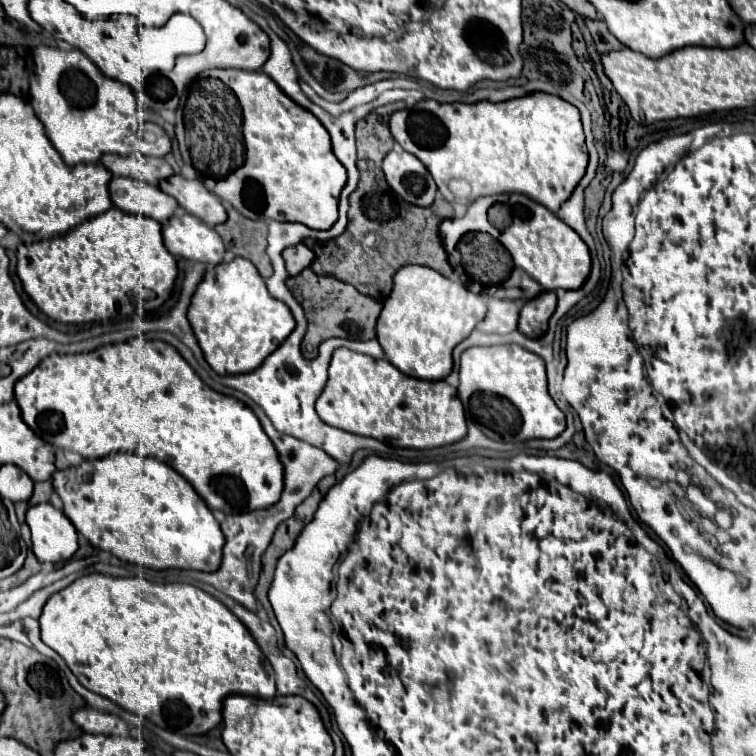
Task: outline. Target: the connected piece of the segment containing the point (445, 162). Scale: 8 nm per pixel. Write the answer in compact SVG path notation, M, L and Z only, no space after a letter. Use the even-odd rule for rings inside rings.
M529 94L499 104L439 104L435 100L421 100L411 110L395 112L389 126L393 138L425 164L443 198L463 206L469 206L481 196L519 192L547 206L551 212L557 212L573 194L589 162L579 110L567 100L551 94Z

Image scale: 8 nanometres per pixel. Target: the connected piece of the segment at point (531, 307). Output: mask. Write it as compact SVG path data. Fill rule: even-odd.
M545 292L539 294L537 298L529 300L523 310L521 310L521 318L519 318L519 332L529 336L529 338L539 338L547 332L547 324L551 314L557 308L557 296L555 292Z

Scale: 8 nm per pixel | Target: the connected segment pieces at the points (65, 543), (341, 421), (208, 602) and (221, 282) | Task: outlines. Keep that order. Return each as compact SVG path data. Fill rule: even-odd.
M51 504L27 510L33 552L39 562L65 562L77 550L77 530L71 520Z
M349 348L333 352L327 386L317 398L317 414L335 428L381 440L393 448L437 448L459 442L467 434L457 388L445 380L431 382L405 376L391 362Z
M87 574L77 578L73 584L63 588L61 592L53 594L47 604L43 606L43 614L39 618L41 622L41 640L53 648L71 668L71 672L77 676L77 680L91 692L101 694L109 698L115 704L121 704L123 710L129 710L137 716L143 716L151 720L153 724L161 728L169 728L171 732L177 732L181 736L193 736L193 734L205 734L213 730L221 722L221 706L223 698L229 694L247 694L247 696L257 696L257 698L273 698L275 696L275 674L271 670L271 664L263 658L263 652L259 646L255 646L255 640L251 638L249 630L227 610L221 602L217 602L213 596L205 594L203 590L189 586L189 584L153 584L145 578L113 578L105 574Z
M235 258L233 262L223 262L207 270L191 298L187 318L205 360L219 376L245 374L259 368L261 362L275 352L295 328L291 310L269 294L265 280L245 258Z

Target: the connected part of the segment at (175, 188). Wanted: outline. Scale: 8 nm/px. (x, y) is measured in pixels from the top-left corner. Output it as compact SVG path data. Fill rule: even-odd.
M175 174L167 180L159 182L159 188L173 196L181 208L185 208L191 216L199 218L201 222L209 226L223 224L227 220L227 212L221 204L221 200L211 194L201 180L187 180L181 174Z

